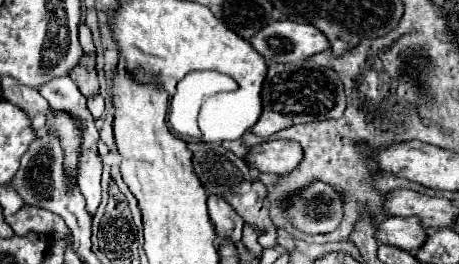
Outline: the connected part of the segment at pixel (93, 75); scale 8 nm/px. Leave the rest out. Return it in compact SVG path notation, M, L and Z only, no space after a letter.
M83 55L81 63L69 71L69 77L77 83L79 91L85 97L97 95L99 93L99 83L97 83L97 71L95 71L95 55Z

